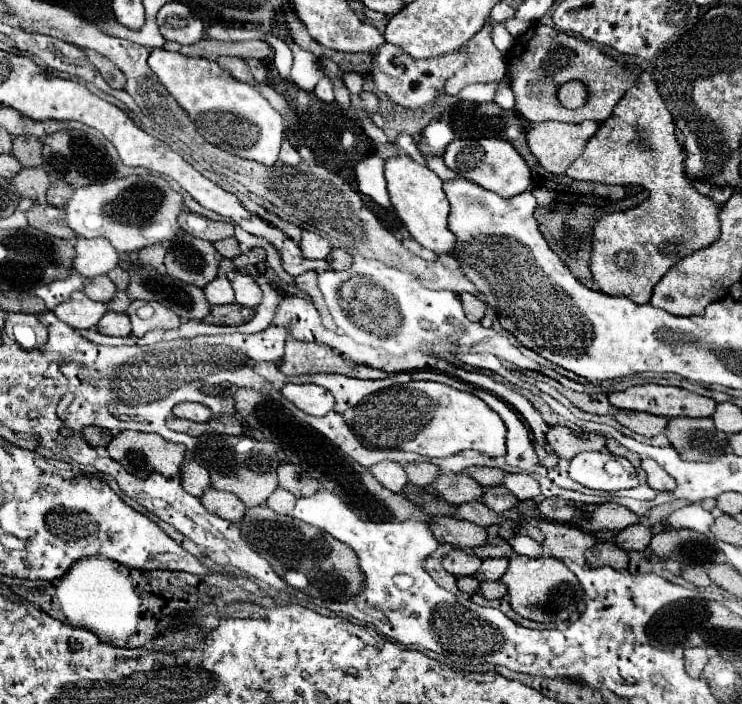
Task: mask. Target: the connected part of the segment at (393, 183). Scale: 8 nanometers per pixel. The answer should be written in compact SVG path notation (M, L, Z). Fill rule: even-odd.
M394 156L386 160L386 180L388 180L388 194L392 200L392 206L400 220L404 222L406 230L412 234L416 242L420 242L424 248L440 254L452 254L456 246L456 236L448 230L448 198L442 190L442 180L430 170L420 164L416 164L410 156Z

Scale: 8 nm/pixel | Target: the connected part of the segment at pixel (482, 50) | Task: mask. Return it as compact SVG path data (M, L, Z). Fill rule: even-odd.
M486 22L484 28L470 38L466 44L468 50L468 66L458 70L446 82L446 94L458 94L464 86L476 82L500 82L506 74L506 60L500 50L492 44L490 38L492 24Z

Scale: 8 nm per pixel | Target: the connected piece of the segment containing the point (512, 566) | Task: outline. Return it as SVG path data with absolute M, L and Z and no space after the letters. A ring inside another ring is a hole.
M514 556L510 558L506 574L500 578L500 582L508 588L508 602L514 612L518 612L522 618L534 620L534 622L562 622L568 620L570 614L576 610L576 606L582 602L582 586L574 572L570 572L562 560L556 560L552 556Z

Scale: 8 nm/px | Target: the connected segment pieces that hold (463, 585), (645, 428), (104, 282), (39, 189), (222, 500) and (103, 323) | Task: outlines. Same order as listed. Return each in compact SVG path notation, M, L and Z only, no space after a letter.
M462 576L462 578L456 580L456 586L458 586L462 592L466 592L466 594L476 594L480 582L478 582L474 576Z
M620 410L616 414L616 420L622 426L626 426L628 430L632 430L636 434L644 434L648 438L658 436L668 426L668 420L662 416L654 416L654 414L646 414L646 412L632 412L632 410Z
M96 276L96 278L86 278L84 280L84 292L90 300L108 302L108 300L114 298L116 286L108 276Z
M22 168L12 178L12 186L16 186L16 192L22 198L42 200L48 186L50 186L50 180L48 180L48 174L42 168Z
M208 488L208 490L200 496L200 502L202 502L212 514L218 514L218 516L230 520L230 522L242 520L244 510L246 510L246 506L242 504L240 498L236 498L236 496L230 494L230 492L218 492L216 488Z
M110 310L104 314L104 318L100 318L96 330L100 334L106 334L106 336L128 336L128 334L132 334L128 316L118 314L118 312L110 312Z

